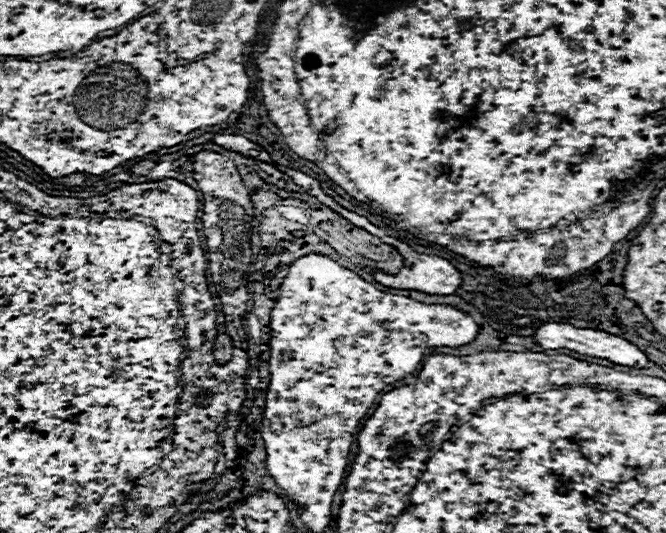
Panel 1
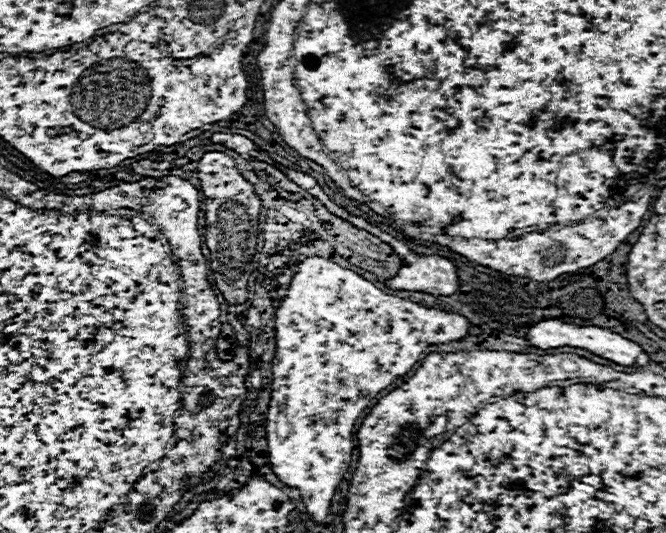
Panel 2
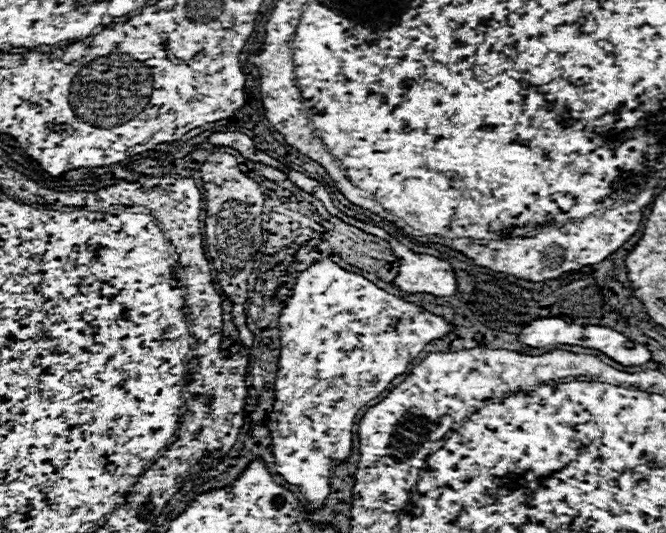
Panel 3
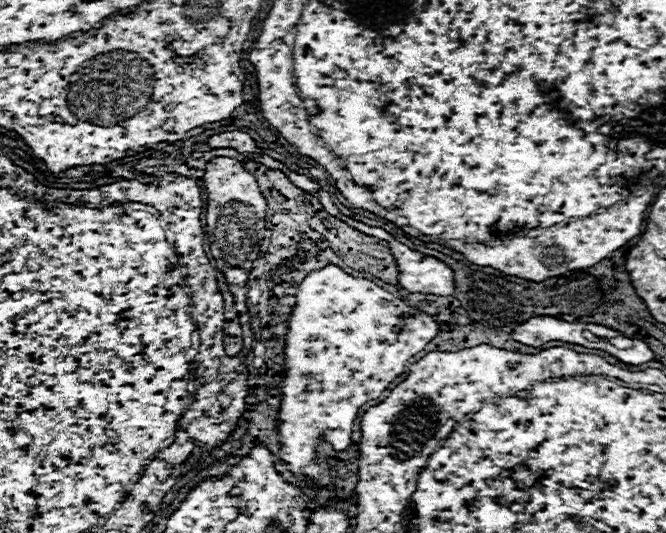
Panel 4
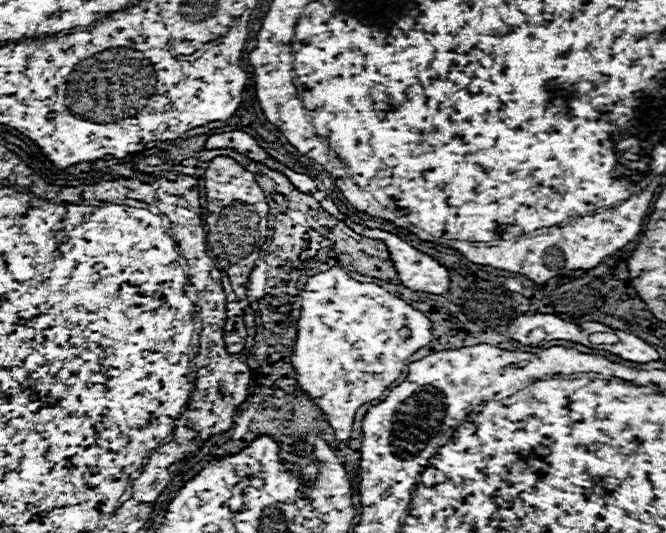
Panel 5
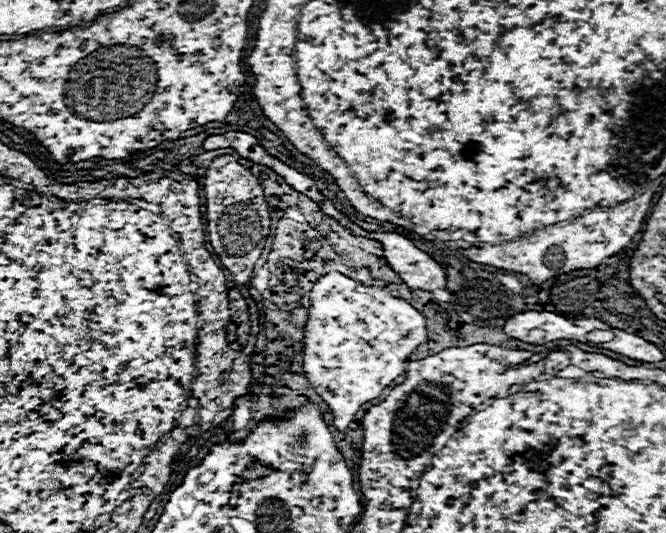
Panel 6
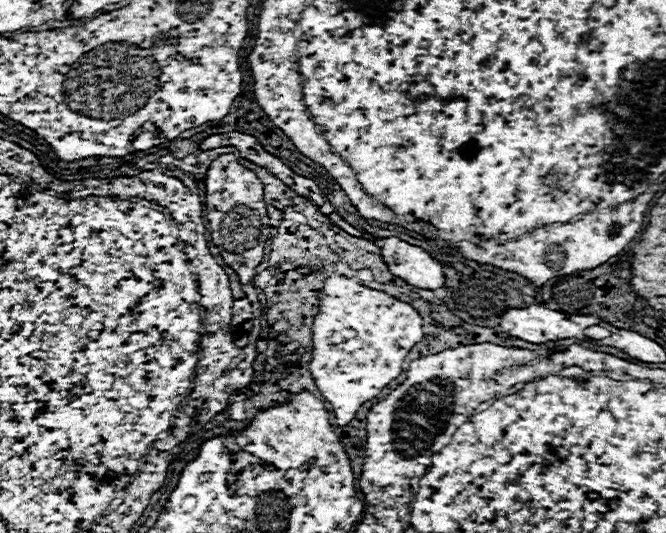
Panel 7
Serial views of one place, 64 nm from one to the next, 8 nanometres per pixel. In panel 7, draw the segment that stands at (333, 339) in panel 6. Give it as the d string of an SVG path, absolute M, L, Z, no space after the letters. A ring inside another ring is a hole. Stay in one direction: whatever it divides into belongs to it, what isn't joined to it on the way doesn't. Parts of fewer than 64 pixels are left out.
M330 276L322 290L320 290L322 302L320 302L320 314L314 318L314 354L310 362L312 378L322 392L322 396L332 404L334 414L338 418L338 424L348 424L356 410L370 398L378 396L382 388L386 388L394 378L402 374L402 362L406 354L412 350L416 342L424 338L422 332L422 318L420 314L406 302L396 300L394 296L388 296L382 290L372 290L356 280L344 278L344 276Z

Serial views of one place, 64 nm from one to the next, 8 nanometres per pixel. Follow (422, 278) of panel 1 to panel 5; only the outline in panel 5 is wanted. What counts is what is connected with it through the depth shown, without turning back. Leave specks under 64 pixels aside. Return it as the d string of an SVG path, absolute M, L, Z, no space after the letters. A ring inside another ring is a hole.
M416 250L416 254L414 252L392 254L392 262L400 282L414 292L446 294L450 290L448 270L442 264L438 264L432 256L420 250Z

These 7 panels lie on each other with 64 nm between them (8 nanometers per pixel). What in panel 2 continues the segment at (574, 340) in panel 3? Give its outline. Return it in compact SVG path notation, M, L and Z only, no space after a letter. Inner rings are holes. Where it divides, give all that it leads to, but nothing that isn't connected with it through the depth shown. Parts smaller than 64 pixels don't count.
M550 318L550 320L540 320L536 322L534 326L528 328L528 334L526 334L526 340L536 346L536 348L542 348L542 350L548 350L548 348L558 348L558 346L572 346L572 348L584 348L584 350L590 350L606 360L612 360L620 366L644 366L650 362L650 356L632 340L628 338L622 338L620 334L608 330L608 328L600 328L600 326L576 326L576 324L566 324L558 318Z

